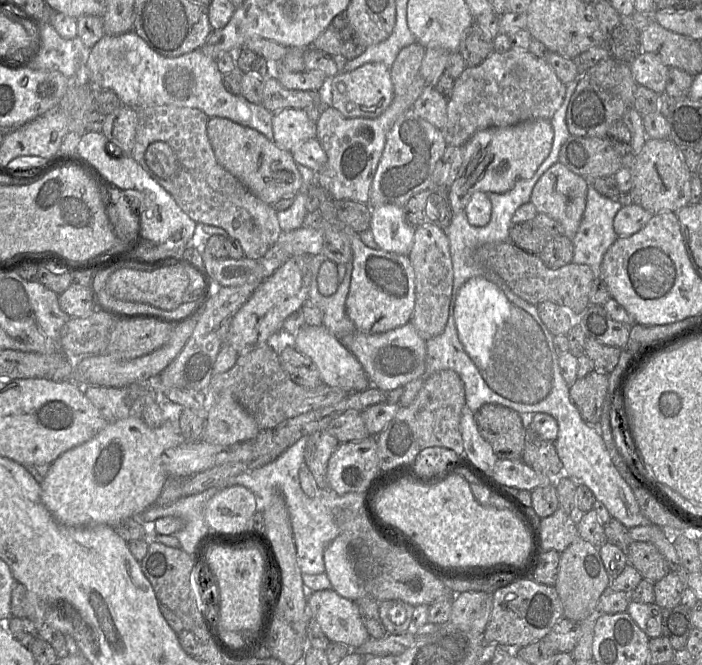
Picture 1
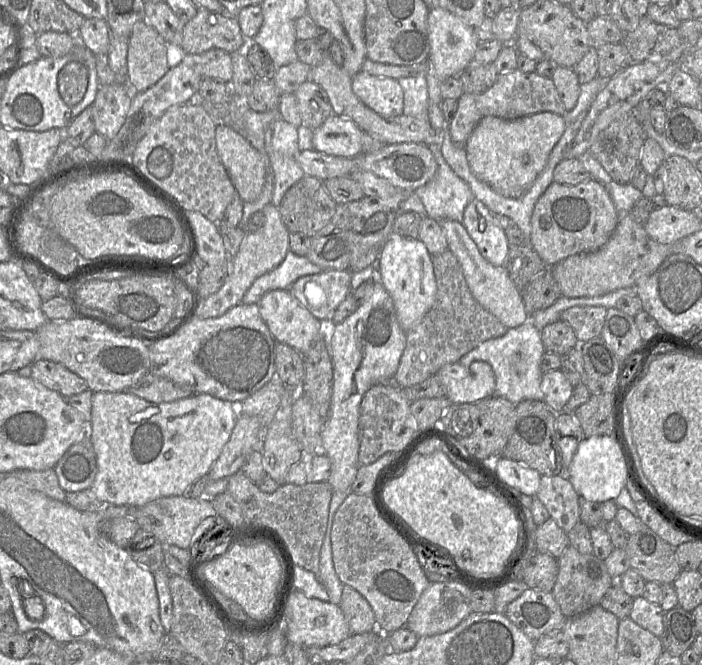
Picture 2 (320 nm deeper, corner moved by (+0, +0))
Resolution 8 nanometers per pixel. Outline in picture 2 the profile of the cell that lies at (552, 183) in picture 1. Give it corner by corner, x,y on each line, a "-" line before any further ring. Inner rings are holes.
590,178
570,186
553,182
537,201
531,218
530,245
546,266
579,254
601,249
620,221
613,199
606,187

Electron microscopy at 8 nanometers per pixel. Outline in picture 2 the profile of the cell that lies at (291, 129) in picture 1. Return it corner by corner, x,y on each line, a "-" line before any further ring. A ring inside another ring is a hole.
336,114
329,116
321,126
313,130
313,147
328,155
353,158
362,154
362,130
350,119

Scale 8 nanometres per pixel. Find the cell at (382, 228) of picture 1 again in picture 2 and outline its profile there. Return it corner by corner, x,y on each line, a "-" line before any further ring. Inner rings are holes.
391,234
381,248
380,282
390,295
401,328
407,332
432,308
436,301
437,285
432,256
418,238
407,239

